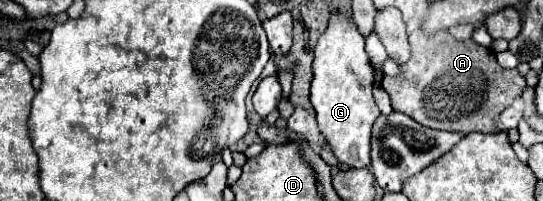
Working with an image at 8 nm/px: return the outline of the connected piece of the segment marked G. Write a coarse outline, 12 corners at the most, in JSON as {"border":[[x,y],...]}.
{"border":[[331,16],[311,104],[345,168],[371,166],[381,114],[355,22]]}

